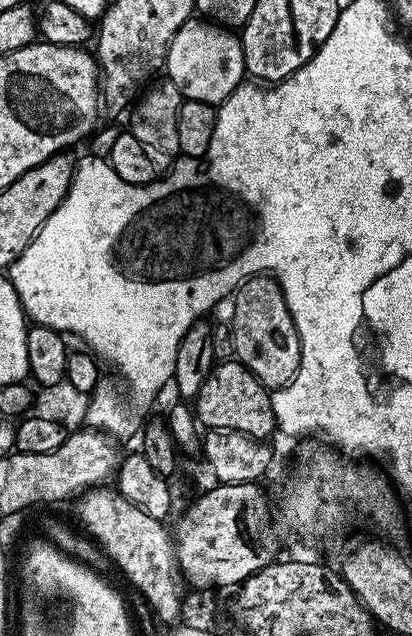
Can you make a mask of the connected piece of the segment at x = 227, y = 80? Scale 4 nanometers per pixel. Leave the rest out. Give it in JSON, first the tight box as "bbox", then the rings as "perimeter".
{"bbox":[165,16,247,104],"perimeter":[[[199,16],[192,17],[167,45],[165,74],[180,89],[184,99],[221,104],[239,87],[247,74],[240,35],[226,26]]]}

